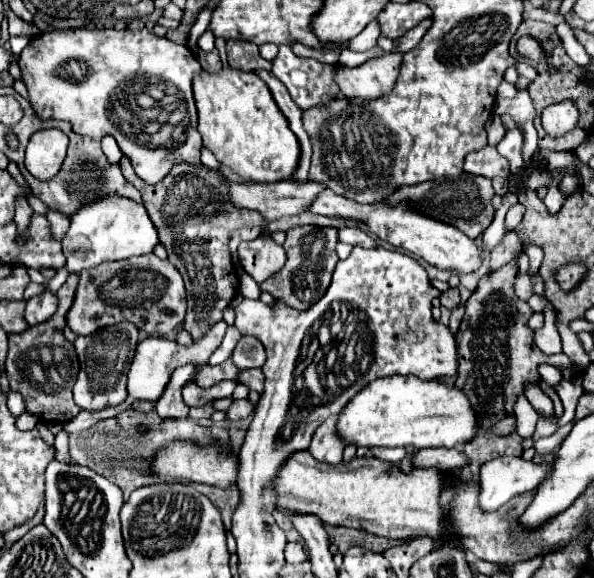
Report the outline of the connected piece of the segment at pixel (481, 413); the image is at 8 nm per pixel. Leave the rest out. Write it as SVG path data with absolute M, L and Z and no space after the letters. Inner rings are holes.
M512 260L502 270L490 272L486 278L480 280L476 292L466 302L466 318L456 336L458 340L456 386L466 392L480 420L478 436L468 444L464 444L464 452L470 456L472 464L462 468L460 476L470 480L478 480L480 466L486 460L506 456L506 454L512 454L512 456L522 454L522 438L516 432L510 436L496 436L490 432L490 426L498 422L504 414L512 412L514 398L524 390L526 382L540 382L536 366L542 362L548 362L548 364L554 364L556 368L576 370L576 366L570 362L568 356L564 354L546 356L532 344L532 330L526 326L528 318L532 316L532 310L526 302L518 300L514 294L512 284L514 284L516 272L518 272L518 266L516 266L516 260Z

